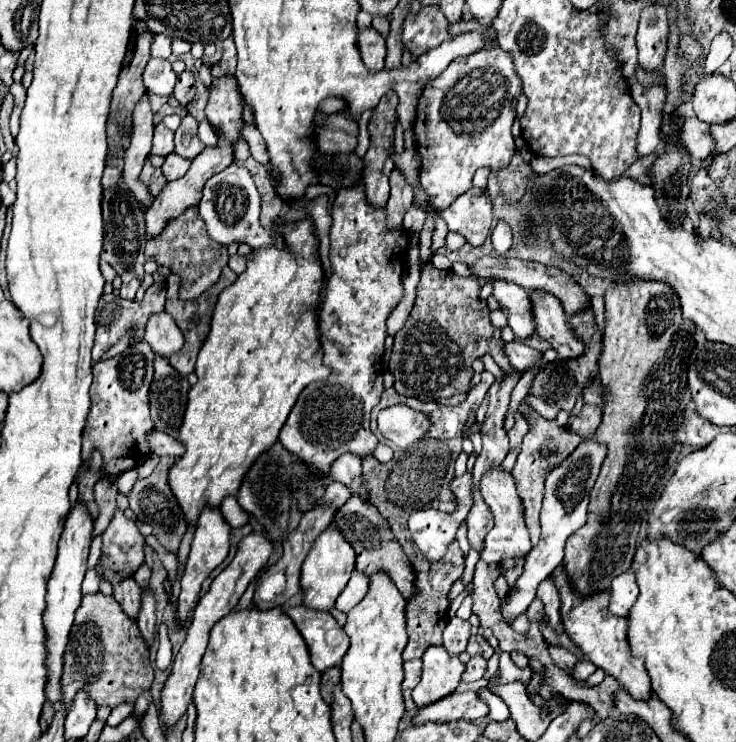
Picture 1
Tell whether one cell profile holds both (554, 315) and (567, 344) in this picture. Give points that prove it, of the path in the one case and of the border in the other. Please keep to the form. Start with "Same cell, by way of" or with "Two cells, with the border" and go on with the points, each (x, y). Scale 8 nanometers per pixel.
Same cell, by way of (560, 330)

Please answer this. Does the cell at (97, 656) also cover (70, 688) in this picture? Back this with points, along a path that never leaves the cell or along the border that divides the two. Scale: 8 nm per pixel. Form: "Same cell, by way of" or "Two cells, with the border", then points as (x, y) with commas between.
Same cell, by way of (77, 684)

